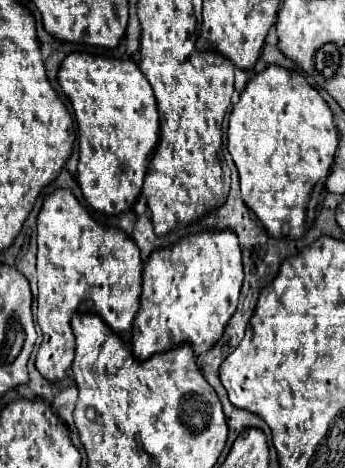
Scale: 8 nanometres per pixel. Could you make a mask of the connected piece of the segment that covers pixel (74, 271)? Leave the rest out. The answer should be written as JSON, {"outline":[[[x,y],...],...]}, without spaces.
{"outline":[[[57,188],[53,194],[45,196],[41,212],[37,216],[37,278],[39,278],[39,298],[37,298],[37,322],[43,332],[43,342],[37,352],[35,366],[49,382],[61,380],[73,362],[75,338],[71,332],[71,314],[83,310],[101,316],[115,332],[131,330],[135,312],[139,308],[141,294],[141,260],[139,248],[123,230],[107,228],[95,222],[89,212],[79,204],[71,190]]]}

